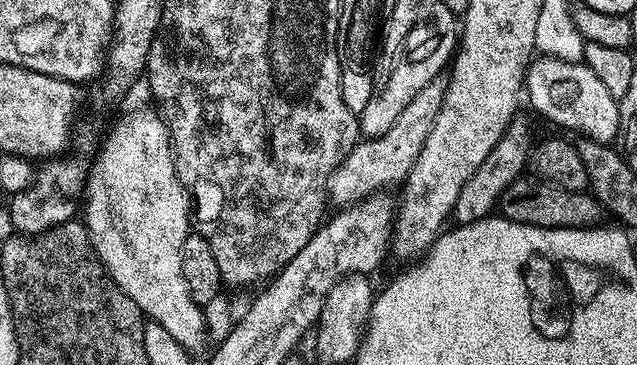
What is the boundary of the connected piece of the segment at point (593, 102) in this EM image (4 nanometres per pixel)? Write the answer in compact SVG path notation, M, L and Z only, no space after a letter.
M545 55L532 59L531 65L527 68L525 100L526 103L527 100L531 103L533 111L548 116L557 127L580 132L578 135L588 140L614 145L620 135L619 101L613 98L613 94L609 94L609 90L605 90L605 85L597 78L597 74L593 74L593 70L589 70L589 66L585 63L574 64Z

